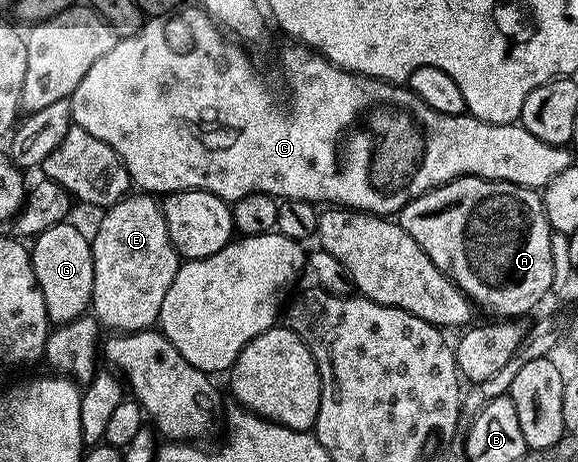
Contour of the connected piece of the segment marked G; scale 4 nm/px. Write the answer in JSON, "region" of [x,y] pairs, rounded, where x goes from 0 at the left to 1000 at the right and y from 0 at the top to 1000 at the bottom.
{"region":[[[112,478],[83,494],[57,517],[52,541],[52,569],[69,632],[76,641],[80,680],[93,701],[128,693],[131,684],[157,669],[163,604],[157,517],[151,509],[147,515],[131,491],[121,487],[119,478]]]}

